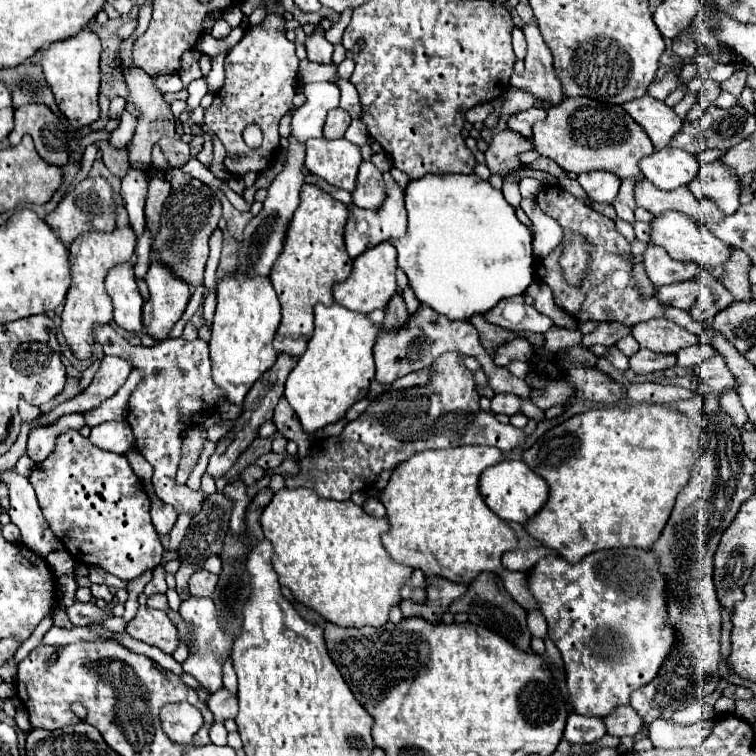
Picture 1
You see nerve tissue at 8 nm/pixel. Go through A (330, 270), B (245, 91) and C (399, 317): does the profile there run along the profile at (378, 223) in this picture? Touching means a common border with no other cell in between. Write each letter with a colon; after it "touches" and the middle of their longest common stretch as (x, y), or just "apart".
A: touches (343, 234)
B: apart
C: apart

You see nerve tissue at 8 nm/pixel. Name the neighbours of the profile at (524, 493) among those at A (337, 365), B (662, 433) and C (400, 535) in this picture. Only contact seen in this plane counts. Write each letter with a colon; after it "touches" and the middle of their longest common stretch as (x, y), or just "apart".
A: apart
B: touches (547, 488)
C: touches (481, 494)

